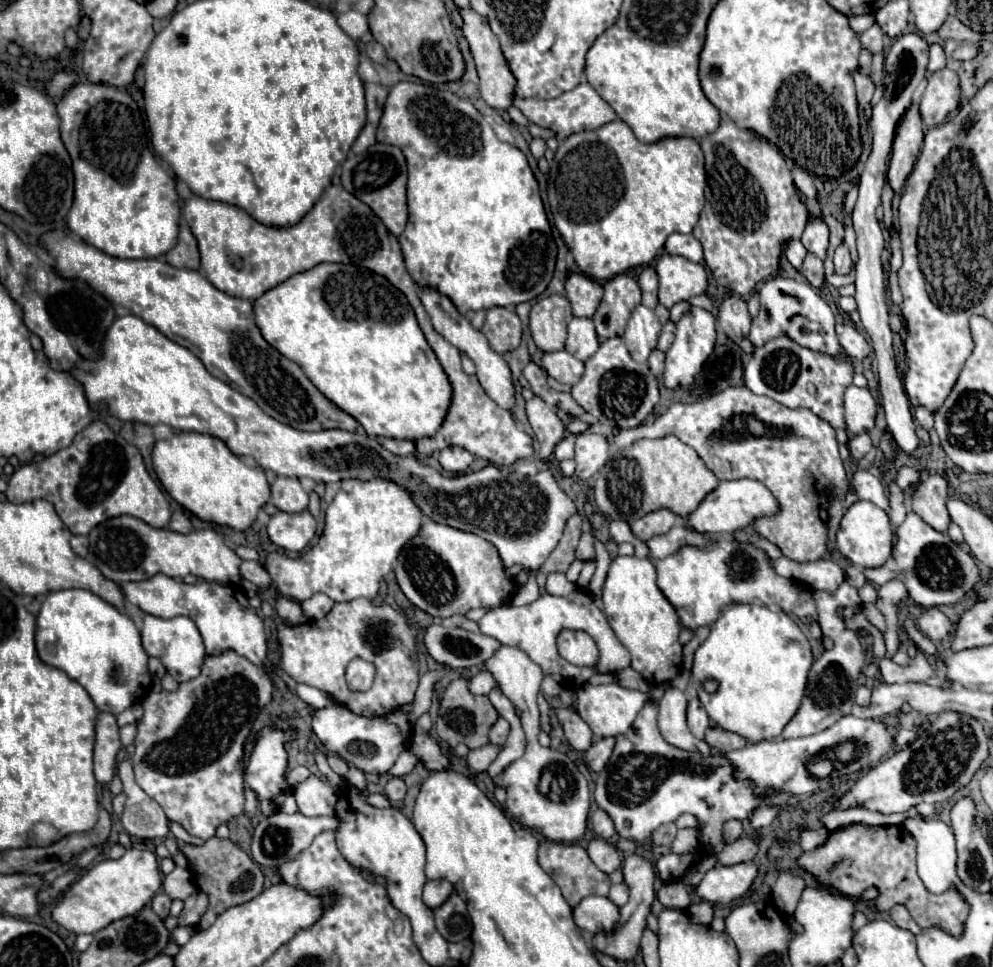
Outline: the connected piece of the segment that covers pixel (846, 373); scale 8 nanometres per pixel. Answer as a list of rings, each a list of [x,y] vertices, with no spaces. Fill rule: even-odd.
[[[772,339],[756,349],[744,369],[744,385],[756,393],[770,397],[790,409],[806,407],[820,419],[828,421],[834,429],[844,427],[842,395],[852,383],[852,359],[832,359],[830,355],[816,355],[792,339]]]

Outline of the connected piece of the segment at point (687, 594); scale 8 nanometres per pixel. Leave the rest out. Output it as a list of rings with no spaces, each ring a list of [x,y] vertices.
[[[718,537],[704,547],[684,545],[674,555],[656,561],[656,571],[660,591],[674,605],[682,623],[690,629],[700,625],[712,625],[718,619],[722,607],[730,603],[764,603],[766,607],[778,605],[784,613],[792,613],[804,623],[818,621],[812,589],[808,587],[806,601],[800,593],[804,591],[804,583],[780,577],[774,571],[772,559],[766,555],[764,549],[758,549],[756,545],[740,541],[736,537]]]

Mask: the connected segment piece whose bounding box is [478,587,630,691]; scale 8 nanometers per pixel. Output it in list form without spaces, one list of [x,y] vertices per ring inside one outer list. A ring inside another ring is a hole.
[[[574,589],[570,595],[564,597],[556,597],[550,593],[540,595],[534,603],[524,605],[524,607],[496,607],[490,609],[480,621],[480,631],[484,635],[490,635],[494,639],[498,639],[502,645],[514,645],[520,647],[522,651],[528,653],[528,657],[538,663],[544,671],[544,675],[552,677],[556,683],[560,683],[564,689],[580,689],[582,685],[586,685],[590,681],[592,675],[596,673],[618,673],[626,667],[630,667],[630,655],[628,649],[616,639],[612,627],[608,625],[604,613],[594,605],[594,601],[590,599],[590,595],[586,593],[586,589]],[[564,627],[578,627],[582,631],[586,631],[598,645],[600,657],[598,663],[592,667],[578,667],[568,663],[564,657],[560,657],[558,647],[556,647],[556,637]]]

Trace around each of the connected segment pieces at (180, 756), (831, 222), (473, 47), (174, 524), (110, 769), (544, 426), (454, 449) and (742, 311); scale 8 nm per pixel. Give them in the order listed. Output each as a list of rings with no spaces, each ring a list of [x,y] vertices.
[[[224,651],[222,655],[208,655],[202,673],[192,681],[180,683],[178,691],[150,693],[142,701],[144,715],[136,723],[136,749],[132,755],[136,785],[164,809],[170,821],[180,823],[190,835],[204,841],[214,837],[222,823],[244,809],[244,741],[262,707],[262,687],[256,687],[254,675],[256,665],[252,661],[234,651]]]
[[[826,215],[826,223],[830,227],[830,239],[832,239],[832,255],[834,255],[834,249],[844,241],[844,227],[840,221],[836,221],[832,215]]]
[[[456,7],[456,11],[462,15],[464,25],[462,25],[462,33],[470,45],[470,53],[474,57],[476,69],[478,69],[478,77],[480,77],[480,93],[482,99],[494,107],[494,109],[506,109],[512,103],[512,95],[514,95],[514,83],[516,79],[512,79],[512,73],[508,71],[508,65],[504,63],[504,55],[500,55],[500,45],[496,35],[490,31],[488,21],[478,15],[472,7]]]
[[[174,511],[168,527],[170,527],[172,531],[178,531],[178,533],[188,533],[188,531],[192,531],[190,517],[188,517],[184,511]]]
[[[98,713],[96,719],[96,743],[94,743],[94,775],[100,783],[110,783],[114,775],[114,759],[120,749],[116,717],[110,713]]]
[[[532,397],[526,401],[526,415],[530,421],[530,427],[534,429],[538,441],[540,441],[540,459],[548,459],[556,447],[556,443],[564,437],[564,425],[554,413],[552,407],[548,407],[540,397]]]
[[[452,445],[452,447],[446,447],[444,451],[440,451],[438,461],[450,473],[464,473],[468,469],[468,465],[474,461],[474,455],[470,451],[466,451],[464,447]]]
[[[730,295],[722,299],[722,303],[718,305],[716,325],[720,331],[724,331],[724,335],[732,343],[738,343],[740,339],[748,337],[750,323],[752,323],[752,317],[748,313],[746,301],[740,295]]]

